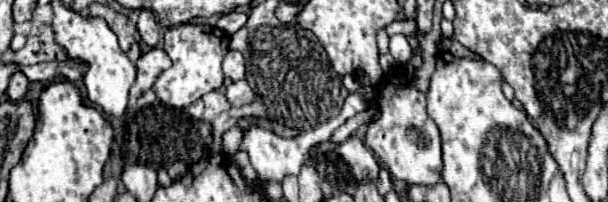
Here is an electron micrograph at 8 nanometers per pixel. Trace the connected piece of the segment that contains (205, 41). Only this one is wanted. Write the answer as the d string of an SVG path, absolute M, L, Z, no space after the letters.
M185 23L185 25L167 29L163 39L165 39L165 53L171 57L173 65L171 65L171 69L163 71L157 77L153 91L165 105L177 107L177 109L189 107L193 101L197 101L205 93L215 91L223 85L221 61L223 61L225 53L229 51L229 35L227 33L223 33L217 27L209 27L209 25Z

